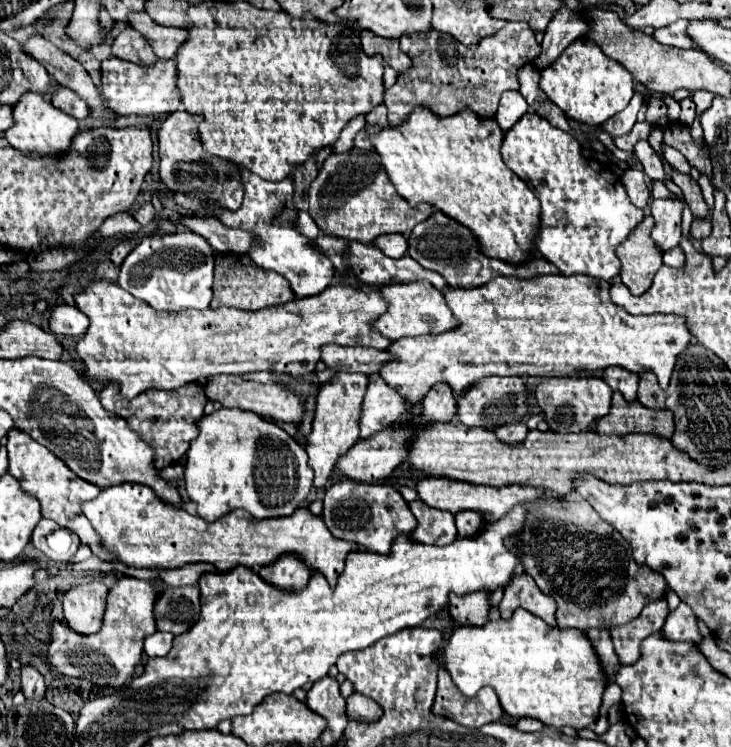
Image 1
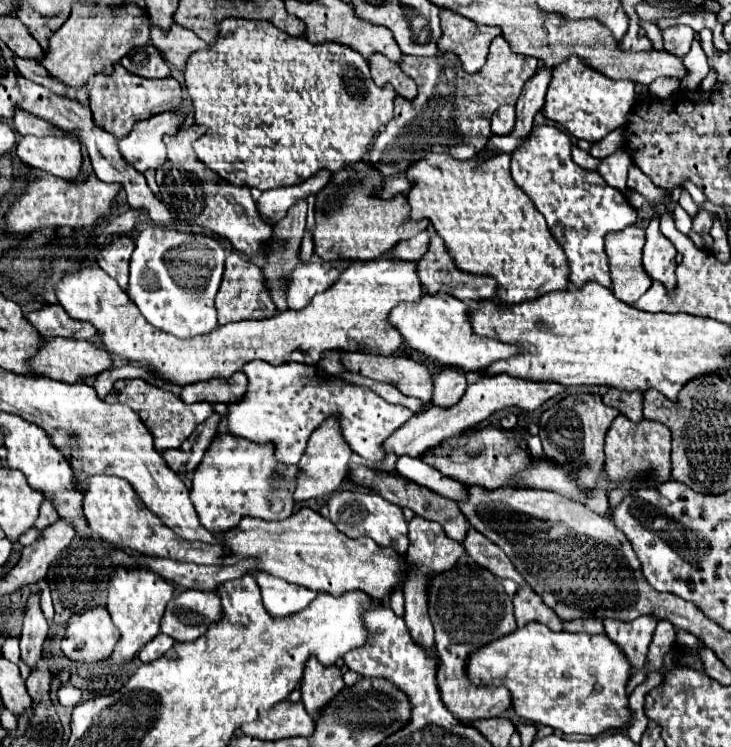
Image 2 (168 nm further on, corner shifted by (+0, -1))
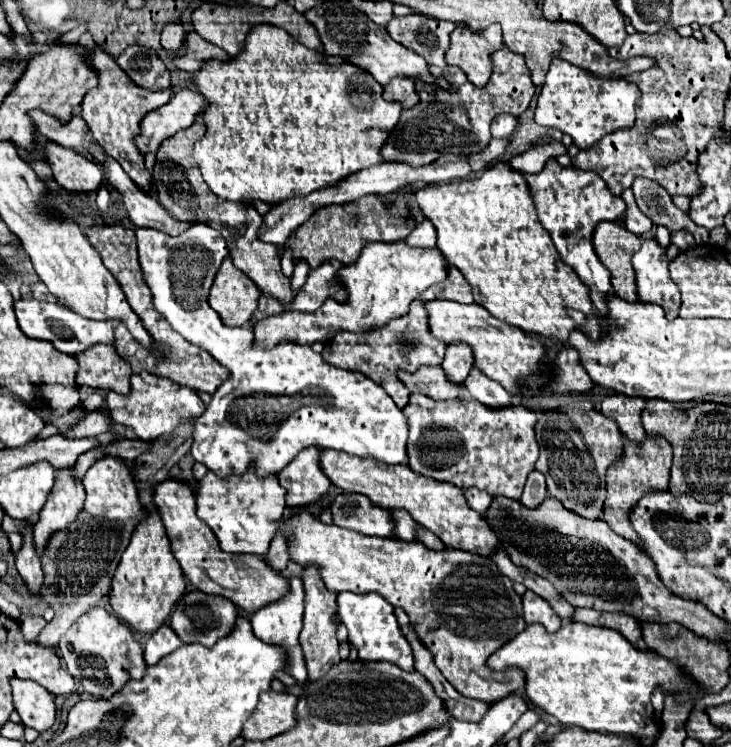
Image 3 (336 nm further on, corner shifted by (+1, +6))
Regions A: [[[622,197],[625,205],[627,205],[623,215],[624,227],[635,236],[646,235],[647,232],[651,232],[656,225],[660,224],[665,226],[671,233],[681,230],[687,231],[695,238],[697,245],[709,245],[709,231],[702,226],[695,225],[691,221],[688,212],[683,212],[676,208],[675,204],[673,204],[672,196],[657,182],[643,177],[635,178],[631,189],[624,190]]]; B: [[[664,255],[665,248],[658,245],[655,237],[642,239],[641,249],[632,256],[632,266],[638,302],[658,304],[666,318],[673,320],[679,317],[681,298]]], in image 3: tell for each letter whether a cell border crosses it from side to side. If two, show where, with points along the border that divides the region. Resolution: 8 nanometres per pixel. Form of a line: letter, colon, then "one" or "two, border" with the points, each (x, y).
A: two, border (631, 189), (636, 205), (655, 225)
B: one

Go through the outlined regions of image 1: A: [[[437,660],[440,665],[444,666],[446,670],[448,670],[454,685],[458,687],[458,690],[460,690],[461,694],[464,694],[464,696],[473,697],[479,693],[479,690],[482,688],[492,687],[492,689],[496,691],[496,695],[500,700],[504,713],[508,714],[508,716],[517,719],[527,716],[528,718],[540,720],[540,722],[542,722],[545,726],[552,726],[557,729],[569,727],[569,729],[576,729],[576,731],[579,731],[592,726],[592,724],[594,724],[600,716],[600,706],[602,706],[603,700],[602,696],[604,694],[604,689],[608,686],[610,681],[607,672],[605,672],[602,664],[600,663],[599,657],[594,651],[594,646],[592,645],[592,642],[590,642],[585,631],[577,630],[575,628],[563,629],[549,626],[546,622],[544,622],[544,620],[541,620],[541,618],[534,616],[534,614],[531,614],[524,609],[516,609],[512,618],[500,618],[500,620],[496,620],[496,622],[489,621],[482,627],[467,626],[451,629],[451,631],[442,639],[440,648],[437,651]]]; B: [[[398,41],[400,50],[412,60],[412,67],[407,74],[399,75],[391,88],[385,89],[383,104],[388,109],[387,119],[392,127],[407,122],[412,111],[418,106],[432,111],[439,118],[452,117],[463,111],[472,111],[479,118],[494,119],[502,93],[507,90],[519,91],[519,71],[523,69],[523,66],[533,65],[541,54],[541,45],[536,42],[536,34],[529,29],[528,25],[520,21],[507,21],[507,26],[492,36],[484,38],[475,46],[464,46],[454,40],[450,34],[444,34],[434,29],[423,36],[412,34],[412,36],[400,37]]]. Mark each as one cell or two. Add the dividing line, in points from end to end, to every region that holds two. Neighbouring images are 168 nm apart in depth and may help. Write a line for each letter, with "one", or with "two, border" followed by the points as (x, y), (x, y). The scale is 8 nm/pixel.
A: one
B: one

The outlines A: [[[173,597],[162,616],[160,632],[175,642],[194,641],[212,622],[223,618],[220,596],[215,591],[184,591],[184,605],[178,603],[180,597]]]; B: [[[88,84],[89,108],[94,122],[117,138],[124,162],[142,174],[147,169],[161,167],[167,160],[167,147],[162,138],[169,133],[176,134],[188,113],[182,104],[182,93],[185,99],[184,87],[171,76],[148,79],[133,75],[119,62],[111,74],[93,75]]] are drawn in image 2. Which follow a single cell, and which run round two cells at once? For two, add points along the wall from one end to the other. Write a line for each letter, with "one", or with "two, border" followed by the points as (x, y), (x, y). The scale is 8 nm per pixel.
A: one
B: two, border (182, 107), (139, 119), (128, 132), (117, 138)

